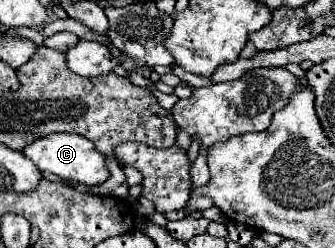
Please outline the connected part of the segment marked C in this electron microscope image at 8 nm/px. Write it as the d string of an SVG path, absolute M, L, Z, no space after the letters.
M50 134L44 136L32 144L28 144L28 148L24 148L24 156L30 158L40 170L48 170L64 180L72 180L84 186L96 186L102 184L110 178L110 170L106 166L106 156L100 154L94 144L78 134Z

